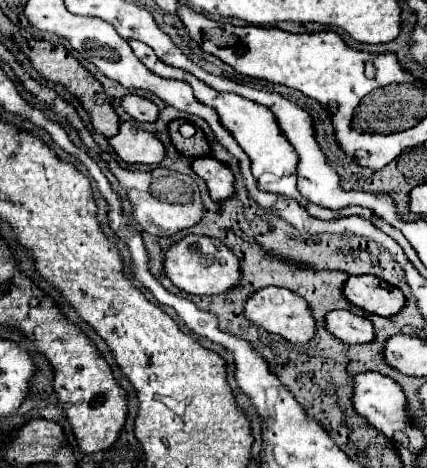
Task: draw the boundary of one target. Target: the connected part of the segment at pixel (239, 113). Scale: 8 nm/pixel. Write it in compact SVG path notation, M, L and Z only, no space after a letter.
M129 40L129 46L133 48L135 56L157 76L161 78L173 78L173 80L185 80L187 84L191 84L193 88L193 94L199 102L207 104L207 106L213 106L213 110L217 112L219 120L221 120L221 126L237 140L237 144L243 148L243 152L249 156L251 160L251 172L253 172L253 178L257 180L257 186L263 190L263 192L273 192L273 194L281 194L281 196L289 196L293 200L299 200L301 204L301 194L297 192L297 186L295 186L295 164L297 164L297 156L291 148L291 144L283 138L281 130L277 128L277 122L273 118L273 112L257 102L251 102L243 96L237 96L233 92L217 92L213 88L209 88L207 84L203 84L201 80L197 80L193 74L189 72L183 72L183 70L177 70L177 68L171 68L167 64L163 64L155 52L139 42L139 40Z

